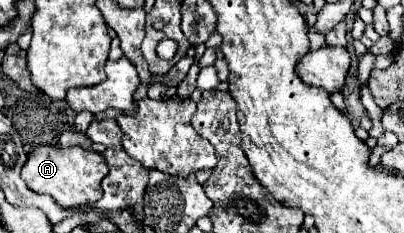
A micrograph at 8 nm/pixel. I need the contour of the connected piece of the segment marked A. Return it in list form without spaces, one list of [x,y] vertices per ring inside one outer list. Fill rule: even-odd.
[[[39,146],[27,158],[23,166],[23,180],[37,194],[49,194],[61,208],[81,208],[83,204],[95,204],[101,196],[101,180],[107,176],[109,168],[101,154],[75,148],[55,148],[55,146]]]

